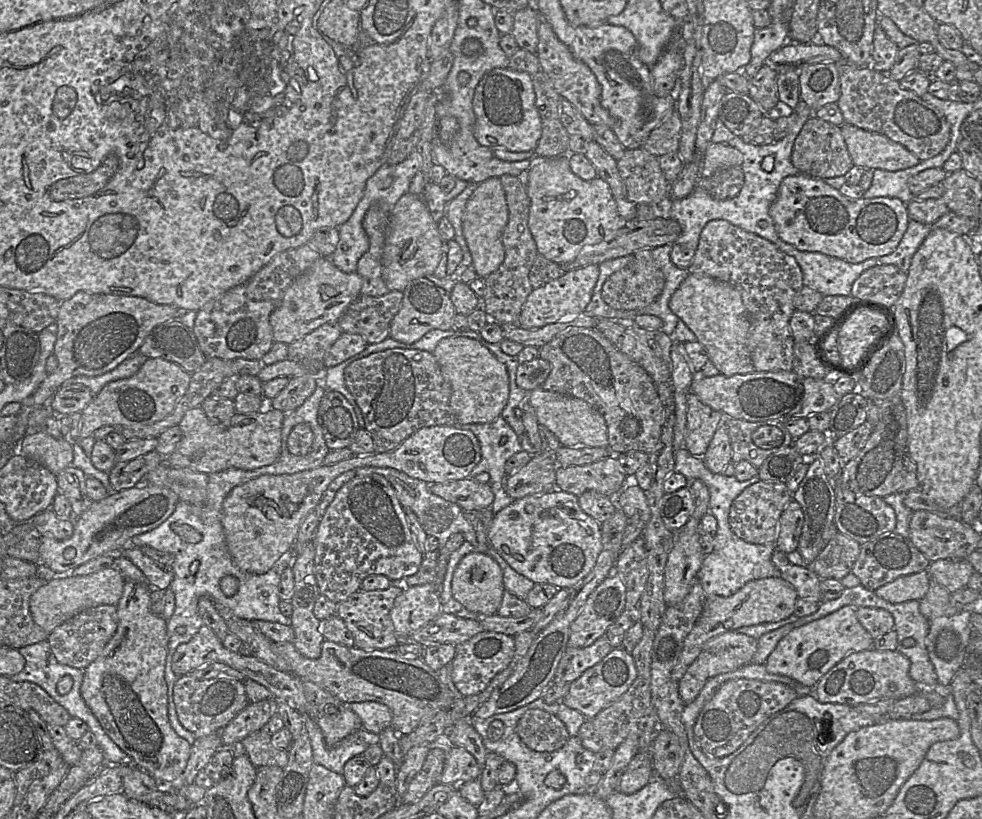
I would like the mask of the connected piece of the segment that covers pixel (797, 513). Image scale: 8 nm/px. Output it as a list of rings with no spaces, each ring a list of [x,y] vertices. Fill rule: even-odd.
[[[792,499],[780,517],[776,548],[785,554],[797,551],[804,514],[801,505]]]

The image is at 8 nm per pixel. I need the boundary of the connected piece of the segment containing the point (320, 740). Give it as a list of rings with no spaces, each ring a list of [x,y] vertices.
[[[304,716],[305,730],[308,733],[313,761],[327,769],[342,774],[345,764],[353,757],[362,755],[371,745],[379,744],[379,734],[358,729],[343,738],[335,746],[329,747],[315,720]]]

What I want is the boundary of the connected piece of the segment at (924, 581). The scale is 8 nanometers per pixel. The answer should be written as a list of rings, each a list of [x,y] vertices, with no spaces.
[[[928,571],[901,576],[884,586],[879,587],[874,592],[880,598],[893,603],[903,603],[907,601],[921,601],[929,590],[930,575]]]

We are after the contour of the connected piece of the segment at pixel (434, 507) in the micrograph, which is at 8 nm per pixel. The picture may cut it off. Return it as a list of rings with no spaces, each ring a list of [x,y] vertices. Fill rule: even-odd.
[[[359,467],[356,468],[356,477],[365,477],[372,474],[382,475],[393,487],[400,504],[404,509],[410,509],[417,516],[417,519],[428,536],[436,537],[439,548],[445,546],[448,539],[455,533],[461,533],[465,541],[472,544],[476,551],[480,551],[476,531],[469,521],[464,517],[462,509],[452,502],[434,495],[429,490],[429,485],[421,480],[411,478],[403,472],[393,468]]]

